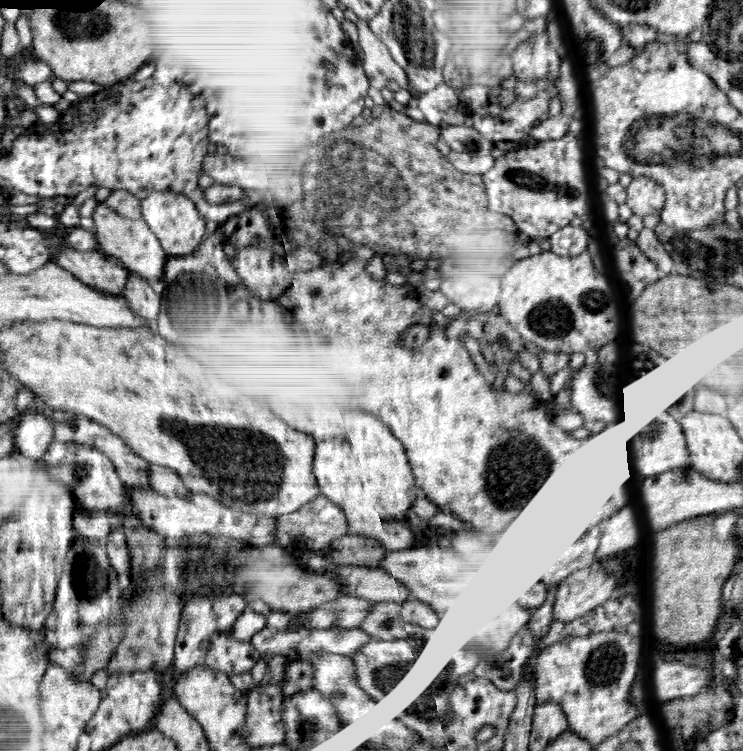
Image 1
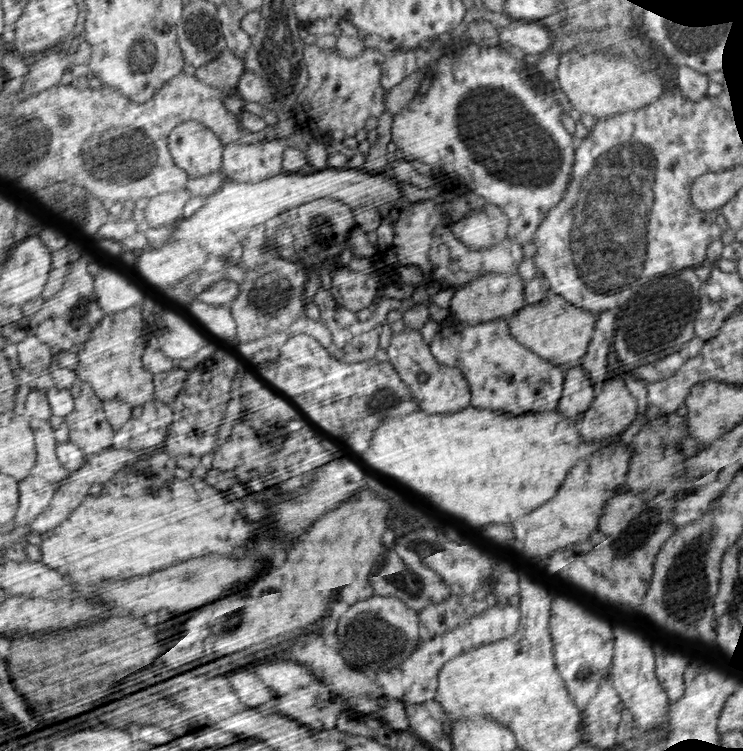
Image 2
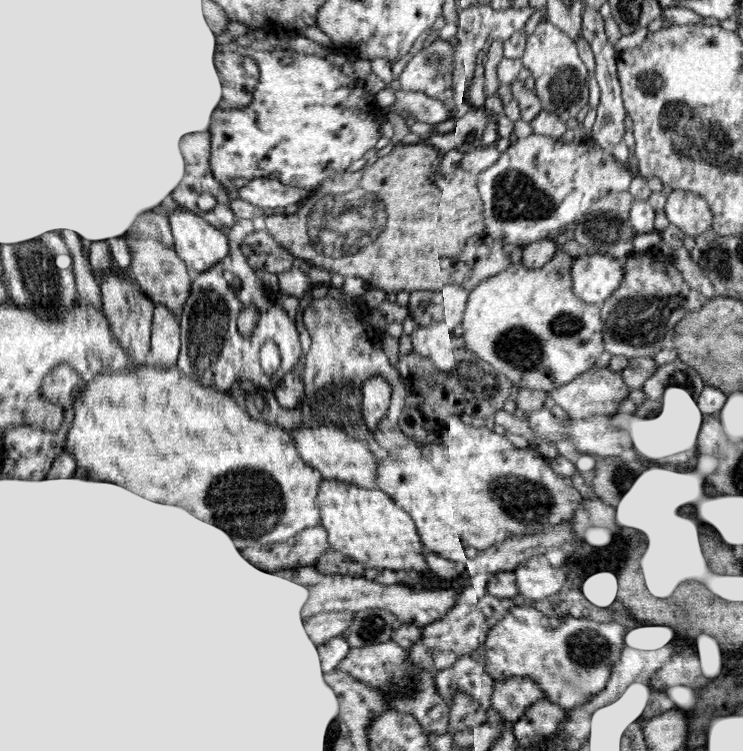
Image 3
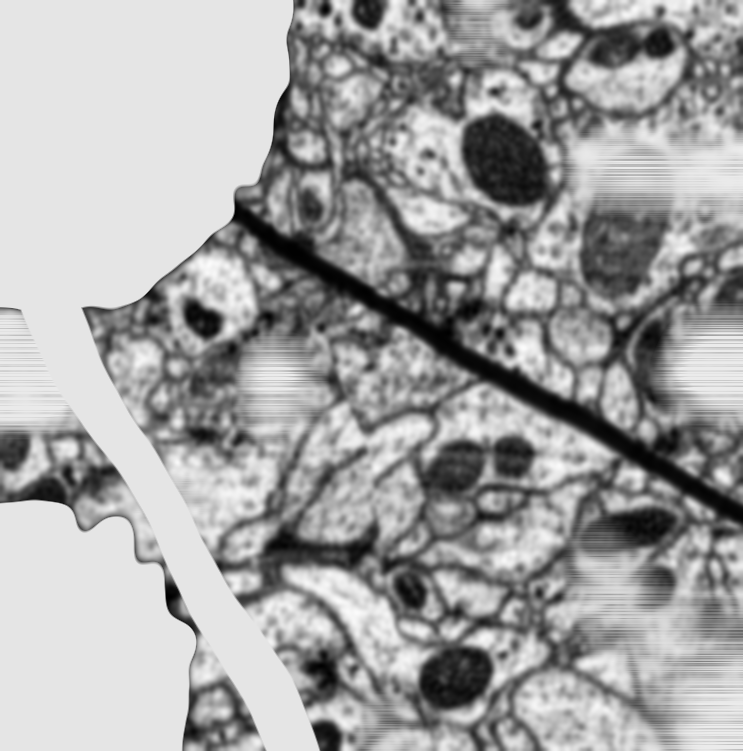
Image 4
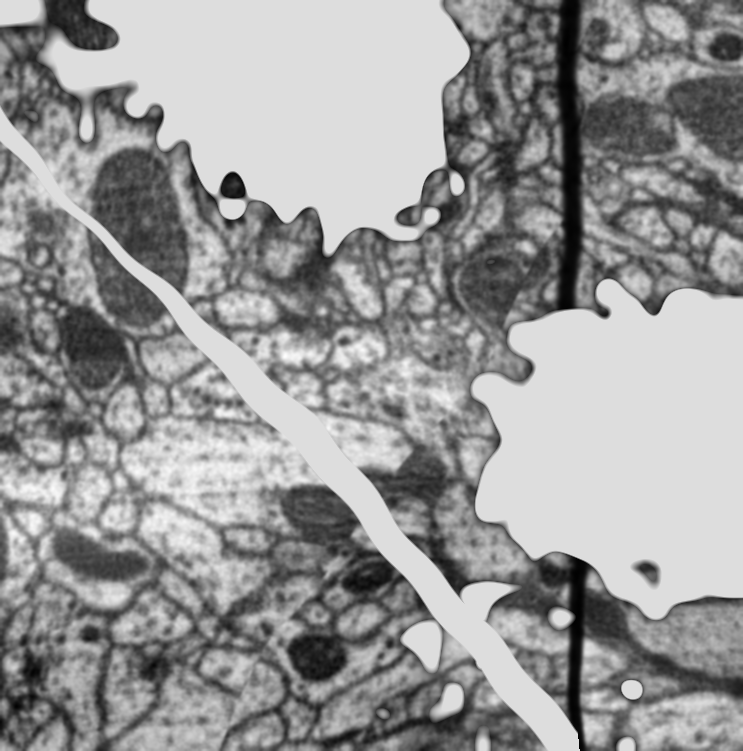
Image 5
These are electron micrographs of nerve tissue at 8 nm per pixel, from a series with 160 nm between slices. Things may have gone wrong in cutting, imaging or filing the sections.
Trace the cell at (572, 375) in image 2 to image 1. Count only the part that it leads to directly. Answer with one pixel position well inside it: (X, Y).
(143, 301)

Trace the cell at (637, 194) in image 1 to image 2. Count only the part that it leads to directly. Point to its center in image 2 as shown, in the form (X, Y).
(24, 276)

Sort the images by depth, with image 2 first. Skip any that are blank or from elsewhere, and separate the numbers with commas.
2, 5, 4, 3, 1

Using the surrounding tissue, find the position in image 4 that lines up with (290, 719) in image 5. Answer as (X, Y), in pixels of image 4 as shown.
(482, 733)

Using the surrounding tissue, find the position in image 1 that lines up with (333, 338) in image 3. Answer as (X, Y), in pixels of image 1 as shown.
(346, 300)

